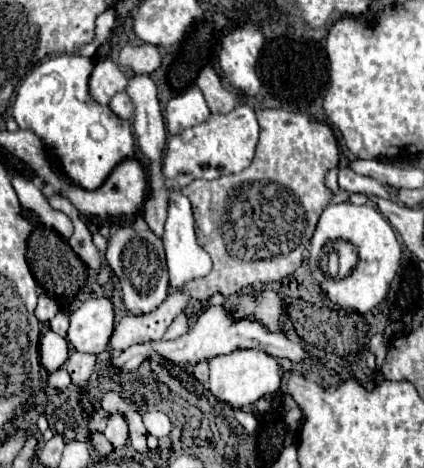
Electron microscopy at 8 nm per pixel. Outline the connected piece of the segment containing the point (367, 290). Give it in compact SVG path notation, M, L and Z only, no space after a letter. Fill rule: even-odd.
M330 204L324 208L324 212L318 220L318 226L310 238L308 268L310 268L314 282L320 286L320 290L328 298L328 302L332 302L344 310L366 314L368 310L372 310L386 298L390 282L394 280L400 266L401 255L402 248L396 240L394 228L386 220L386 216L382 212L378 212L374 206L370 206L370 204L364 204L364 206ZM334 240L348 240L350 244L354 244L358 248L358 264L350 272L350 276L342 278L342 280L326 278L326 274L322 274L322 270L318 266L320 256L322 256L322 246L326 242L334 242Z

